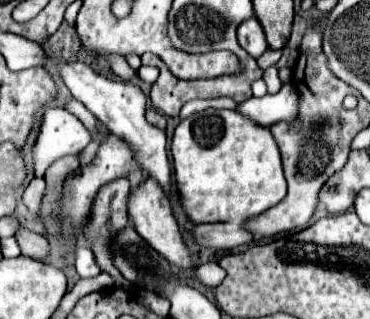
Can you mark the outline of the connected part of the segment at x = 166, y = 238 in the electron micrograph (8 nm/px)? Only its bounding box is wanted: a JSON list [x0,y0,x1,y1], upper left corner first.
[126,177,192,269]

